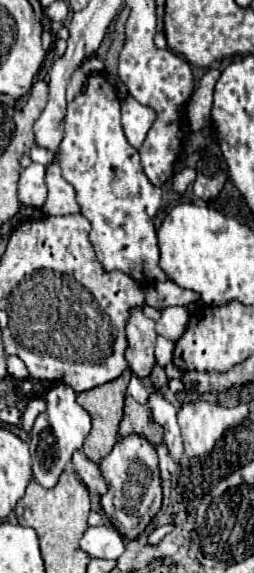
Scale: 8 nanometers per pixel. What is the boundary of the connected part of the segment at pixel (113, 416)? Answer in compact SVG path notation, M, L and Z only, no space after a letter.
M125 369L123 375L119 375L119 379L113 379L111 383L103 383L99 387L93 387L91 391L83 391L77 395L79 405L91 415L91 421L93 421L93 429L85 439L83 451L95 463L99 463L103 457L107 457L111 453L113 445L117 443L117 433L119 433L119 423L123 419L123 401L125 401L125 391L127 391L129 379L131 379L131 369Z

